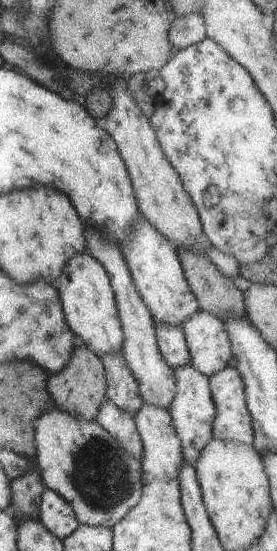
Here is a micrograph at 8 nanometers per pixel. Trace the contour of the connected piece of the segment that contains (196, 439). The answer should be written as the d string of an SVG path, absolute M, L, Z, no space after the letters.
M191 365L177 367L175 369L176 395L172 399L170 415L172 425L180 439L183 459L186 464L195 467L202 449L212 441L213 421L216 417L216 407L212 401L212 394L209 388L209 377L194 369Z

